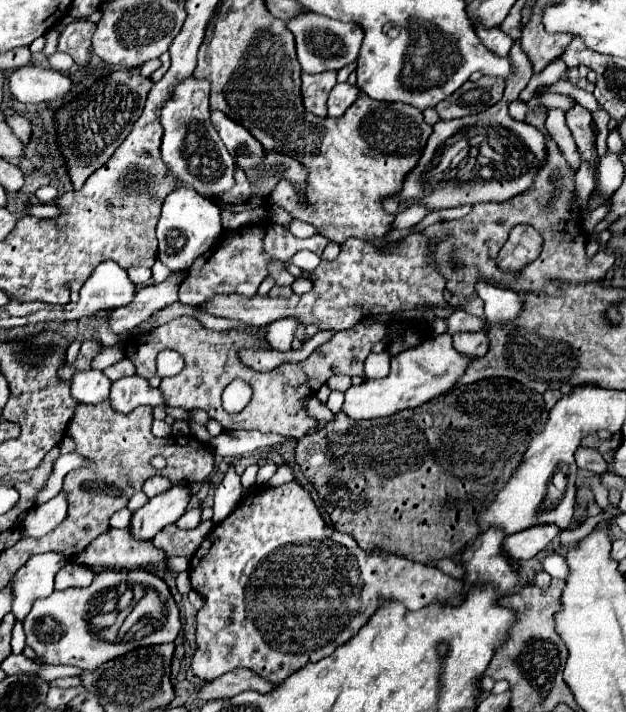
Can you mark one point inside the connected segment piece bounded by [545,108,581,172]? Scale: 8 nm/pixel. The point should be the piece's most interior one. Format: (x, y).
(555, 123)

